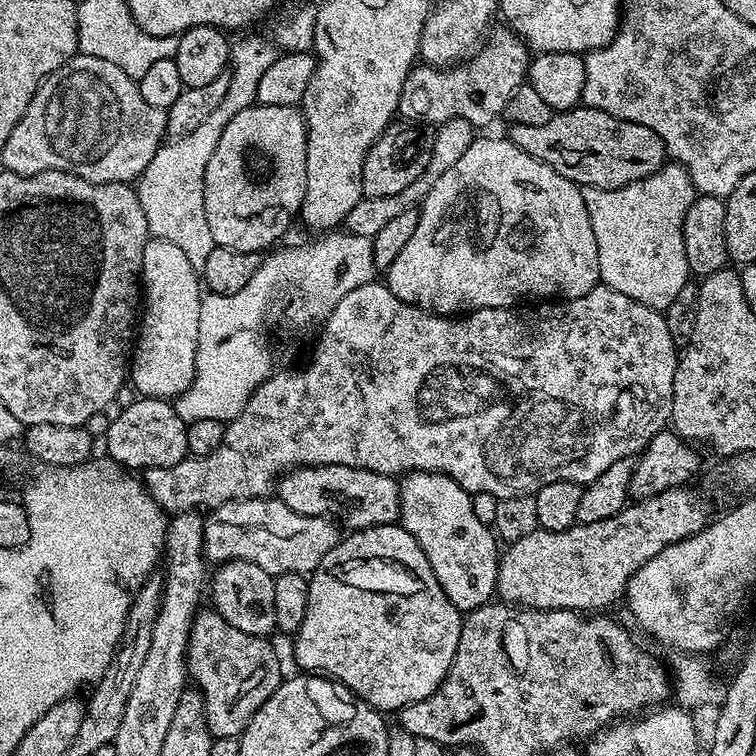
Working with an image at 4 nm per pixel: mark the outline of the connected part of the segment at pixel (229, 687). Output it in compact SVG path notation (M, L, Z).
M201 610L192 619L192 629L188 635L187 675L198 689L204 704L204 717L208 723L208 731L216 738L236 738L246 730L250 718L258 714L258 710L278 690L282 682L280 676L280 660L272 649L271 639L254 634L246 634L238 630L238 626L230 626L226 618L222 618L214 610Z

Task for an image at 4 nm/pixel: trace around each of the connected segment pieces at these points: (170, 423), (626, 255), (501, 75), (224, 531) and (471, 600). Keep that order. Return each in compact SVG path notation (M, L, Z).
M136 398L132 405L119 409L111 417L106 435L107 455L125 470L174 466L188 455L187 429L188 425L178 418L175 407L168 400Z
M675 162L665 163L650 178L642 178L618 190L581 188L590 222L594 226L594 242L598 242L598 270L607 288L663 310L678 298L682 286L690 282L686 246L682 246L682 222L686 210L698 195L690 174Z
M499 26L493 27L491 31L489 31L486 39L481 43L480 47L476 49L475 52L472 53L471 57L447 70L442 68L434 68L430 64L421 63L419 66L413 66L410 70L410 74L406 78L406 82L402 82L402 94L400 95L400 106L398 109L398 116L401 121L411 122L416 126L425 126L424 124L432 124L431 126L439 126L445 124L447 120L465 120L466 122L470 122L472 124L473 129L476 130L484 130L480 128L484 128L487 126L491 120L500 120L504 115L504 107L510 101L510 96L514 94L516 90L520 87L521 84L525 83L526 77L528 75L528 66L530 63L530 49L527 44L524 43L523 40L520 39L519 36L516 35L515 32L512 31L511 28L507 26Z
M250 498L249 500L228 500L222 506L211 509L204 516L204 555L209 561L245 560L262 566L271 576L278 577L287 572L311 574L333 555L342 540L342 532L329 517L307 516L290 510L279 498Z
M410 472L399 481L399 527L418 542L434 570L438 586L461 614L472 612L497 595L500 556L497 537L489 525L474 518L472 493L441 472Z

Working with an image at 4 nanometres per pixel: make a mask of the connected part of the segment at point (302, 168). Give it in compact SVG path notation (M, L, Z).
M253 104L251 108L242 110L242 114L234 114L230 122L226 122L226 130L222 130L222 138L218 138L218 146L214 146L214 154L210 154L210 162L206 162L206 178L204 179L204 205L206 206L206 222L210 226L210 234L217 248L229 248L239 252L263 253L264 248L271 249L276 239L297 219L300 207L306 194L306 142L308 129L304 126L304 114L296 106L266 106Z

